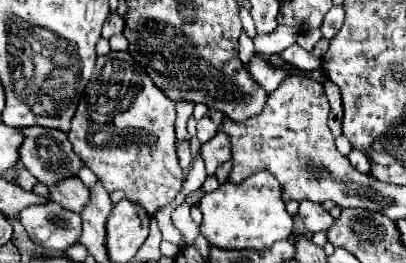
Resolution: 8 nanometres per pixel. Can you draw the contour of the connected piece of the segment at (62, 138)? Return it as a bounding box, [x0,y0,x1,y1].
[20,127,82,185]

